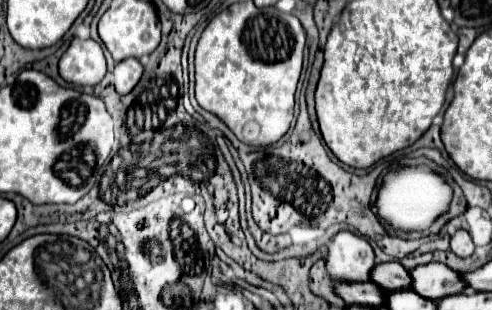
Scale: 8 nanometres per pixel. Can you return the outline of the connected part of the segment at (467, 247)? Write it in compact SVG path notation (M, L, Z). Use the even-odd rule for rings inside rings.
M458 230L450 240L450 248L452 248L452 252L456 256L466 258L466 256L470 256L474 252L474 242L472 242L472 238L470 238L470 234L466 230Z

